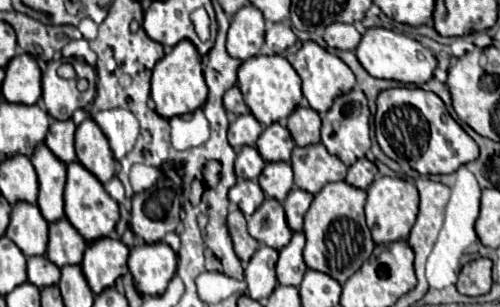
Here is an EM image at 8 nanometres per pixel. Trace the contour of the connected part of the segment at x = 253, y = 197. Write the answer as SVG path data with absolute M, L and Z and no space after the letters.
M240 179L228 193L228 199L240 207L244 215L252 215L264 201L264 193L256 181Z

